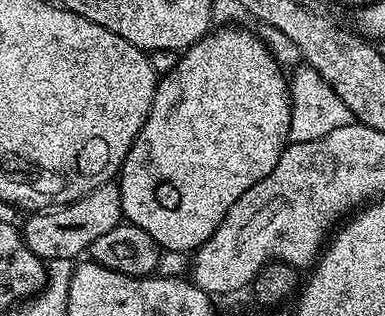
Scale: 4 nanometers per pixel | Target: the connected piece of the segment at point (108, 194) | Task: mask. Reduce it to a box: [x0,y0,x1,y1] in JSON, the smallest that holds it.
[22,181,124,260]

